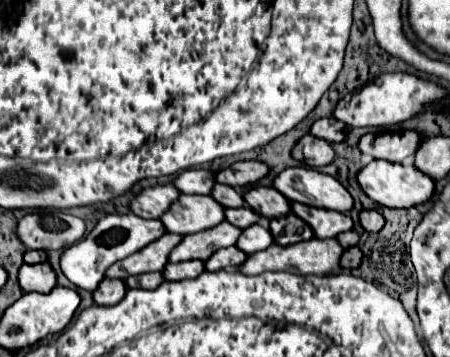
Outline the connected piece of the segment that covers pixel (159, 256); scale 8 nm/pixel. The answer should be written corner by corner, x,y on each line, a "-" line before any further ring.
163,234
159,240
143,248
141,252
135,252
119,262
115,262
107,270
107,278
129,278
135,274
145,274
145,272
161,272
165,264
169,262
169,252
183,240
179,234

